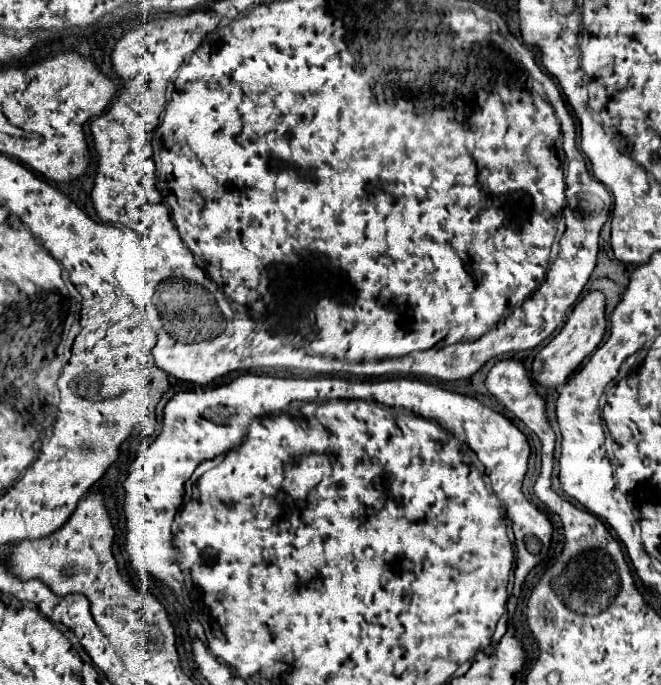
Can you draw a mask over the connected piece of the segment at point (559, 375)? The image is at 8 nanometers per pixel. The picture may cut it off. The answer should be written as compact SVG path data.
M595 290L589 292L575 308L573 312L567 316L565 326L561 328L561 332L535 356L533 366L531 366L531 378L535 384L543 386L543 388L557 388L561 384L565 384L565 380L579 368L579 364L591 356L595 352L595 348L599 348L603 336L607 330L607 320L605 320L605 294Z

